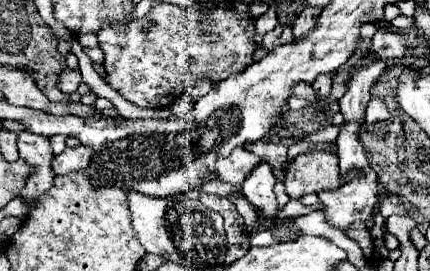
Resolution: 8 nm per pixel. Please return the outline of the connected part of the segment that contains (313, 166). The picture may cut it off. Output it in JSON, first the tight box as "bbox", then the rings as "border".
{"bbox":[285,150,343,200],"border":[[[329,150],[299,154],[285,172],[285,192],[289,198],[299,200],[305,194],[319,194],[323,190],[335,190],[343,182],[339,172],[337,154]]]}

